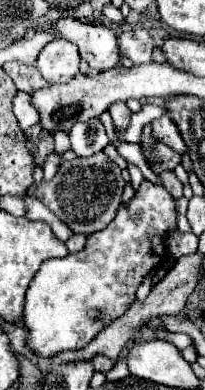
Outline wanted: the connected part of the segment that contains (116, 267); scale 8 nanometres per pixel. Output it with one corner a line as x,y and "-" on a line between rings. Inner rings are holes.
143,180
129,204
119,206
113,222
107,224
107,228
87,236
87,248
75,254
67,254
65,258
43,262
25,296
23,324
29,330
29,348
39,356
51,358
59,352
79,350
87,346
95,338
95,334
99,334
105,326
109,326
115,318
121,318
129,310
135,300
135,292
143,284
145,276
151,274
151,270
165,260
167,236
173,232
177,232
175,198
165,190
163,184

